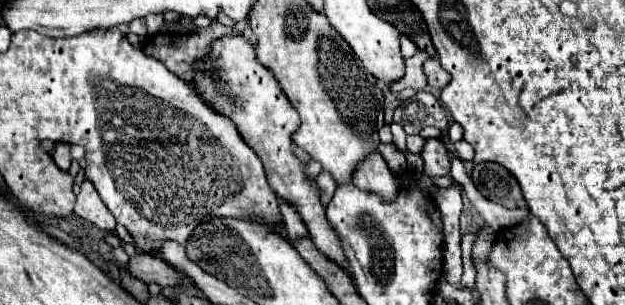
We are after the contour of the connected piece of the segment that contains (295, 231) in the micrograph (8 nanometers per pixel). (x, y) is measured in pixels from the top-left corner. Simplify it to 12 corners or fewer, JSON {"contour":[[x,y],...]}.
{"contour":[[280,199],[284,227],[292,237],[308,233],[294,205]]}

